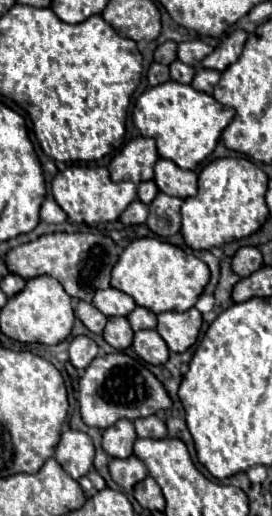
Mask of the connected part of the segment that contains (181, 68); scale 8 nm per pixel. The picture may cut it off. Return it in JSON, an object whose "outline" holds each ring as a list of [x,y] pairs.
{"outline":[[[175,60],[175,62],[171,62],[169,68],[171,68],[171,80],[181,82],[181,84],[191,84],[193,74],[195,74],[195,68],[193,66],[183,64],[181,60]]]}

